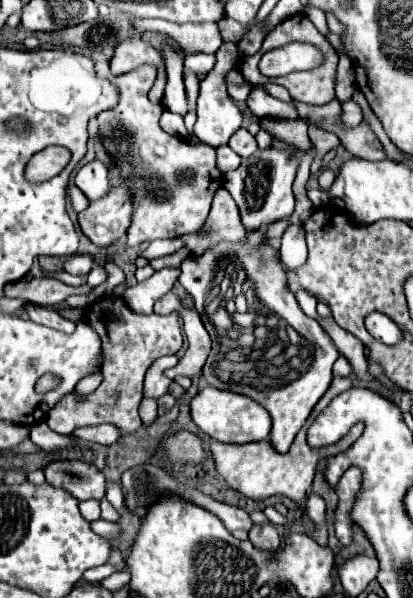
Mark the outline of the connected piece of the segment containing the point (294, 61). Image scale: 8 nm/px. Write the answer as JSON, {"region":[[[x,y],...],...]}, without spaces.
{"region":[[[305,42],[285,44],[277,50],[263,54],[259,62],[259,70],[265,76],[283,76],[295,70],[313,70],[323,64],[323,52],[317,46]]]}

